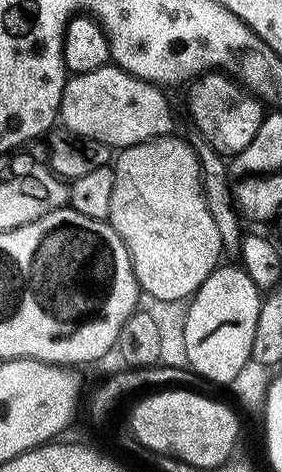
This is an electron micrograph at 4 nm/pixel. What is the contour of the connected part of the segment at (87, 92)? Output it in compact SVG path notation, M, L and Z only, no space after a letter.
M108 63L104 67L100 67L96 71L88 71L87 73L75 73L67 80L66 84L61 86L60 93L62 93L62 121L68 128L74 132L73 136L78 139L85 139L88 141L98 141L101 145L108 145L111 147L125 147L128 145L139 145L145 141L154 141L157 137L167 136L171 132L170 129L174 125L174 113L170 110L170 101L165 97L163 90L159 86L148 83L144 79L140 79L136 75L132 75L128 71L124 71L119 65Z

